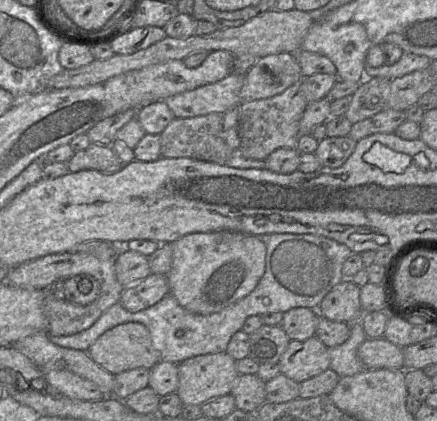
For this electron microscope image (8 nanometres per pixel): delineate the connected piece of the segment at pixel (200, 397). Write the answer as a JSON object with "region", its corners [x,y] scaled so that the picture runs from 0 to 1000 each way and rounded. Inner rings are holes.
{"region":[[[517,834],[453,843],[407,865],[403,933],[421,962],[462,962],[529,933],[547,884],[540,857]]]}

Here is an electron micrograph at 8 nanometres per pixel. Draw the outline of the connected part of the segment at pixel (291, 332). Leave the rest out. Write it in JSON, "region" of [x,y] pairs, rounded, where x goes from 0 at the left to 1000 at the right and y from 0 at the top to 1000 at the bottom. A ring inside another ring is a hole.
{"region":[[[677,729],[648,743],[643,774],[664,808],[700,808],[721,798],[728,760],[725,734]]]}

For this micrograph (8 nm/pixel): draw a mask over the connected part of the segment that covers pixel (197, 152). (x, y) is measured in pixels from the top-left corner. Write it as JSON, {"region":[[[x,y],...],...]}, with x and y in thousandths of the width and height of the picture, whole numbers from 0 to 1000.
{"region":[[[481,268],[437,280],[398,280],[366,318],[368,371],[439,375],[513,392],[531,373],[529,354],[508,325],[510,271]]]}

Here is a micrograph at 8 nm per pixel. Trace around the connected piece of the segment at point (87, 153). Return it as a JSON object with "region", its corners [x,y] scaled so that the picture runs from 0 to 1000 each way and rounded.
{"region":[[[213,342],[172,361],[153,385],[158,409],[220,404],[233,411],[272,409],[288,390],[256,356],[254,344]]]}

